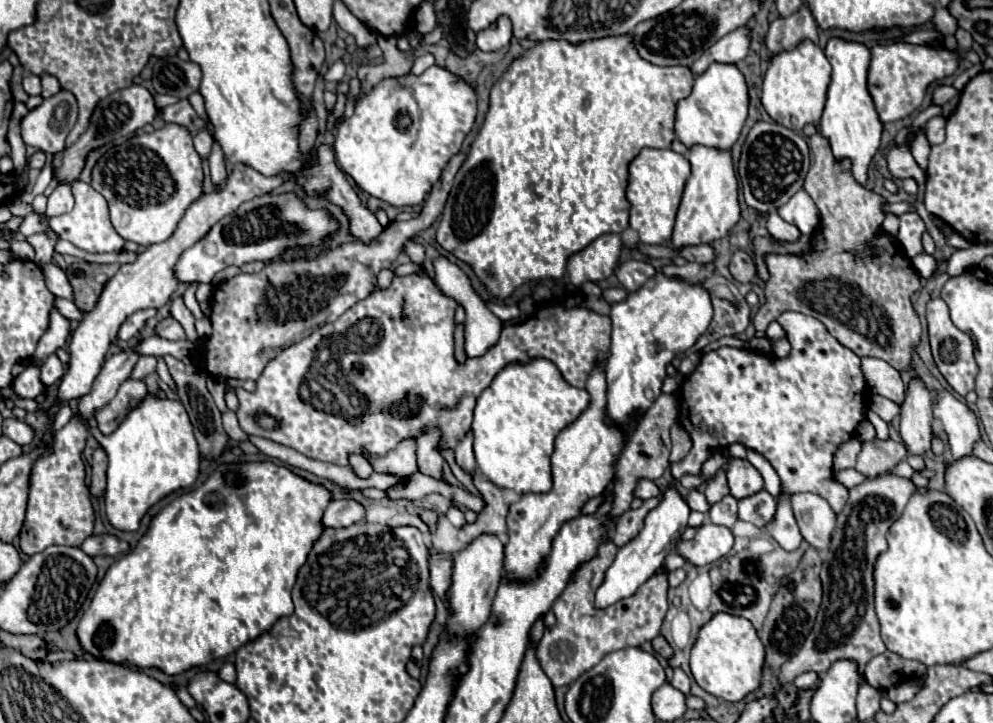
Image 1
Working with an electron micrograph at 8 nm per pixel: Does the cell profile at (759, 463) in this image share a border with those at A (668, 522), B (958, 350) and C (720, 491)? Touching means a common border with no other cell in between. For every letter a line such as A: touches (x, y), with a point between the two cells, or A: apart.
A: apart
B: apart
C: apart

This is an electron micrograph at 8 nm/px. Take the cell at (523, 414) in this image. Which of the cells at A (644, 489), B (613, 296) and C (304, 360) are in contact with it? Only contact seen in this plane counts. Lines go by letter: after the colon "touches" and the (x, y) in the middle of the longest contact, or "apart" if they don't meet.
A: apart
B: apart
C: touches (522, 363)

